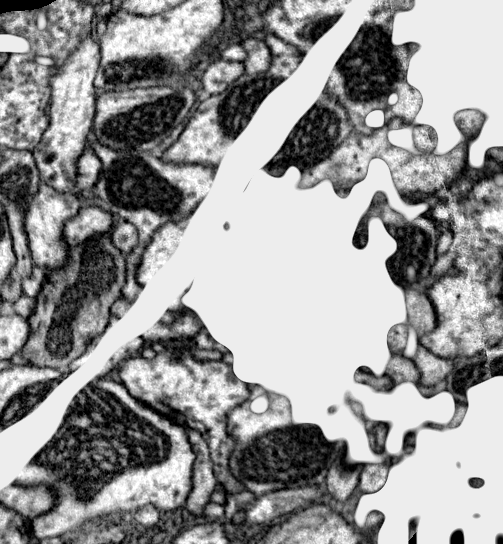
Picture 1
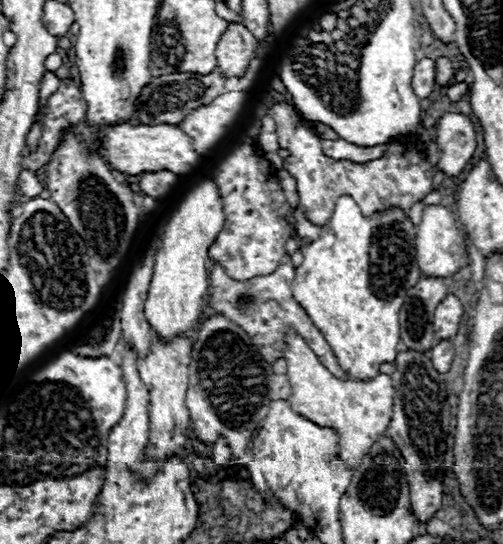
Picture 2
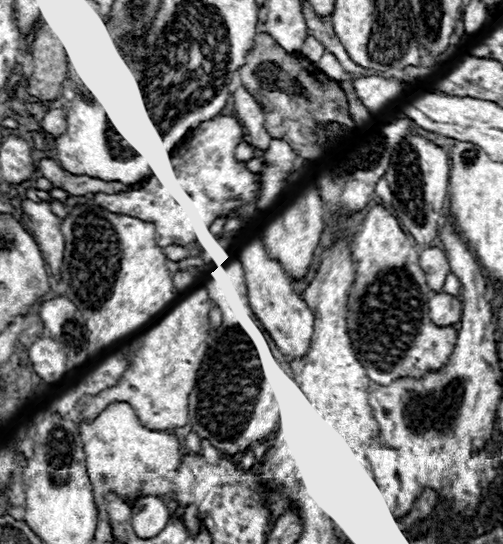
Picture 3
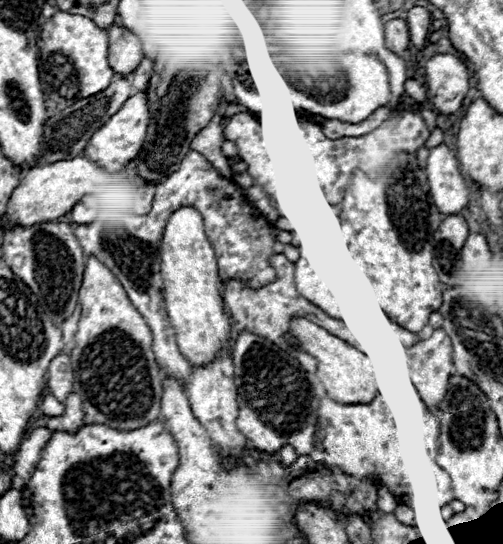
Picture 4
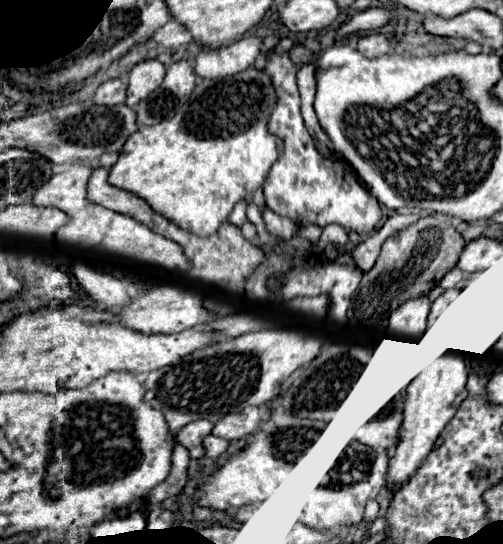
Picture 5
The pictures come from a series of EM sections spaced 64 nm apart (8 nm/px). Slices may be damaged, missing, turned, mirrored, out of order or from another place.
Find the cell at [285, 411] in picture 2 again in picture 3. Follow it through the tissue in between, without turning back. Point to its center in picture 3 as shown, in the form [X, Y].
[119, 452]

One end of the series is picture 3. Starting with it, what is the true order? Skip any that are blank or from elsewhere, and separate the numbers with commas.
3, 1, 5, 4, 2

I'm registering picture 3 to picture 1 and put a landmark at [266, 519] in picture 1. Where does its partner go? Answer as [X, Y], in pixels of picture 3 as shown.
[40, 229]

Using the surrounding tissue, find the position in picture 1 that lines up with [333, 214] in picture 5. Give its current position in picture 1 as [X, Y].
[175, 370]

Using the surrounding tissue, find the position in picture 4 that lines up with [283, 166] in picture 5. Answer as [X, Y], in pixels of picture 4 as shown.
[344, 171]

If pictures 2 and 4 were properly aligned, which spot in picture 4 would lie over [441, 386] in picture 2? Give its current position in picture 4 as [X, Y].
[490, 317]

